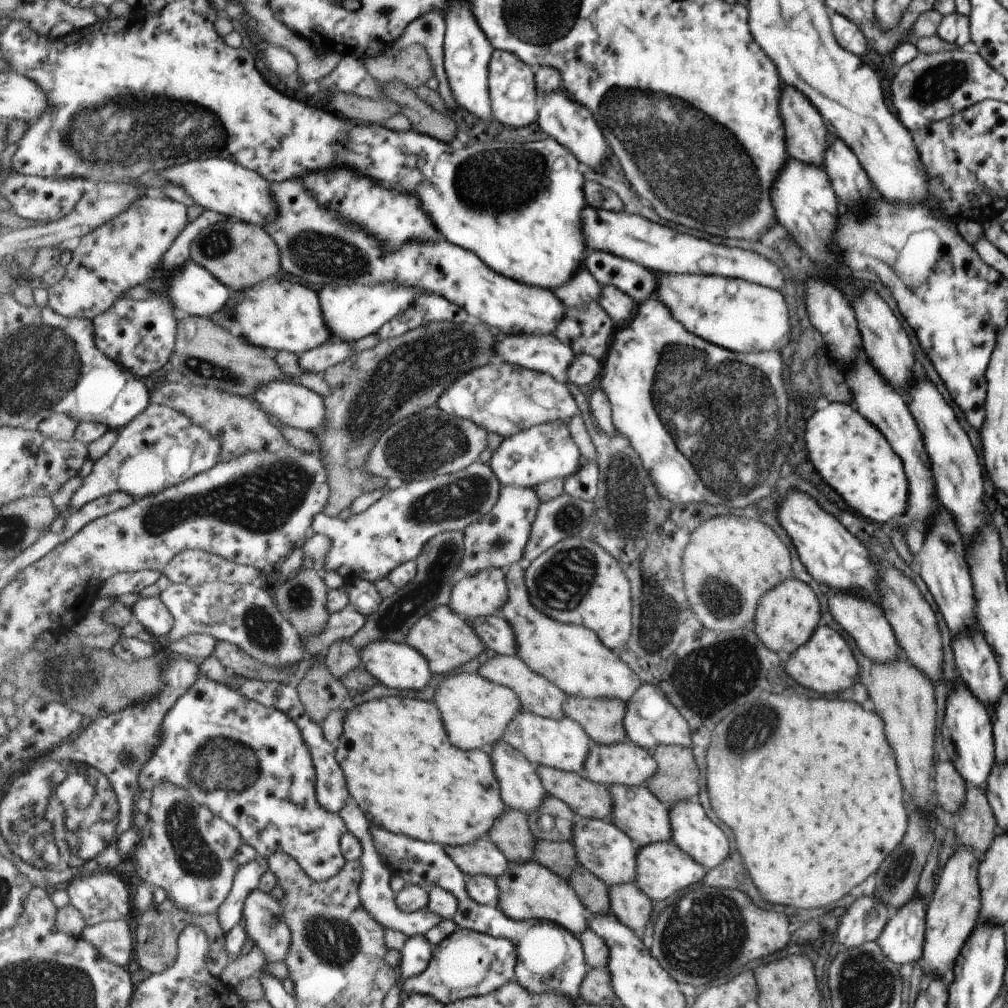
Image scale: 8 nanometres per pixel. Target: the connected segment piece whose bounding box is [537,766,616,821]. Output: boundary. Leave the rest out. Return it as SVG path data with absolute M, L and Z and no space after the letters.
M539 767L548 795L563 800L577 815L587 819L610 820L616 801L607 785L597 784L582 774Z

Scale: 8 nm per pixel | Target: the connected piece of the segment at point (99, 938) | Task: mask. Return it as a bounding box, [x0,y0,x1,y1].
[82,919,133,968]

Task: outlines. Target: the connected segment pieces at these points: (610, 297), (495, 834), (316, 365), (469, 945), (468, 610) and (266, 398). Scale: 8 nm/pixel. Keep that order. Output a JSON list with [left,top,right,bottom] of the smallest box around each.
[[600,286,639,329],[489,810,537,864],[299,340,357,374],[401,929,519,1005],[448,568,509,624],[254,380,327,434]]

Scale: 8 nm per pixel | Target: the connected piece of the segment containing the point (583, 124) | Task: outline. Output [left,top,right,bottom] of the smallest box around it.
[537,88,609,174]

